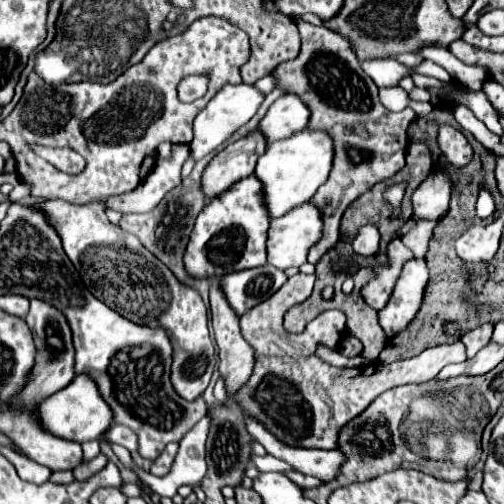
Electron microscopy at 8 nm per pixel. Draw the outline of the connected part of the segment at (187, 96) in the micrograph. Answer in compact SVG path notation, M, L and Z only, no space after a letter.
M202 74L186 76L178 84L178 96L182 102L194 102L196 98L202 98L204 94L206 94L206 76Z

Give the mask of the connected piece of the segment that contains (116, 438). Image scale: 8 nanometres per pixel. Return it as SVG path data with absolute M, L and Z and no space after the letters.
M114 424L114 426L108 430L106 438L108 438L110 442L116 442L116 444L128 448L131 454L136 453L138 450L137 435L134 434L130 428L126 428L126 426L118 426L118 424Z

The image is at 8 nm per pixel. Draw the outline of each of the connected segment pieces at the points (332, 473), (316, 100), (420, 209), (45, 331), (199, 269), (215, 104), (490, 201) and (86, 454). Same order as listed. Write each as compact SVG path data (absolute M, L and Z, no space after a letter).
M244 414L244 422L246 422L248 434L256 442L260 442L270 456L284 460L296 472L320 478L324 482L336 478L336 474L340 470L340 462L344 462L344 456L340 456L338 450L310 450L310 448L288 446L288 444L280 442L272 432L268 432L266 426L262 422L258 422L256 418Z
M298 20L298 28L302 36L300 56L274 70L278 88L286 94L298 94L304 104L310 106L312 118L308 128L328 130L332 138L336 138L336 162L330 170L330 178L320 186L316 196L312 196L312 202L324 210L324 238L308 254L308 262L318 264L318 260L336 246L340 238L340 218L346 208L374 184L392 178L404 168L408 148L406 130L416 120L416 114L412 108L386 112L378 100L378 86L364 74L352 44L344 36L302 20Z
M434 170L430 176L414 190L412 204L414 204L414 216L426 218L426 220L440 220L450 204L454 182L448 174Z
M32 298L30 300L30 312L26 314L26 324L32 330L38 354L36 354L36 370L32 370L32 380L24 388L24 392L18 398L18 404L30 406L38 404L44 398L52 396L54 392L62 390L64 386L70 384L70 380L76 376L72 370L72 360L74 360L74 346L72 346L72 330L68 326L66 316L52 304Z
M248 176L232 184L226 192L212 198L192 230L184 264L190 274L200 276L224 276L234 270L258 268L266 264L266 240L270 228L270 212L264 202L262 182L256 176Z
M242 82L236 86L232 86L232 84L224 86L194 120L194 140L190 144L190 152L192 152L194 160L196 162L202 160L210 152L214 152L220 144L224 144L242 124L246 124L258 112L262 102L264 102L264 94L258 88L254 88L252 84Z
M482 182L480 184L479 197L476 202L476 215L484 220L484 218L492 216L494 210L496 210L496 204L494 204L494 198L490 194L490 188L488 188L486 182Z
M98 440L85 442L81 446L84 462L90 461L100 453L100 444Z

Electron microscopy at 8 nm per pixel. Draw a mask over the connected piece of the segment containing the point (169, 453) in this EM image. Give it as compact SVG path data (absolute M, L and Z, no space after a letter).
M168 444L164 448L164 452L152 462L150 474L154 474L154 476L166 476L170 472L170 468L172 468L172 462L176 458L176 452L178 452L178 444Z

